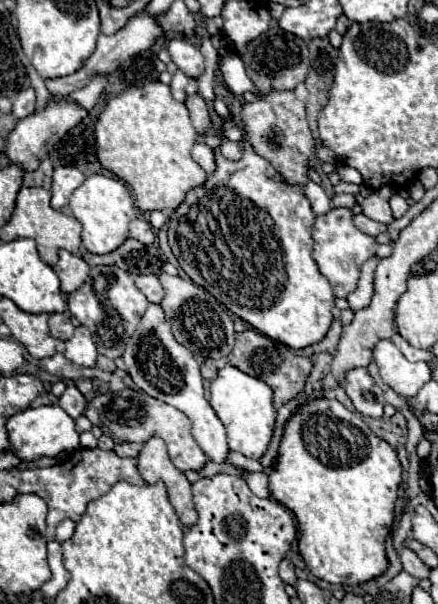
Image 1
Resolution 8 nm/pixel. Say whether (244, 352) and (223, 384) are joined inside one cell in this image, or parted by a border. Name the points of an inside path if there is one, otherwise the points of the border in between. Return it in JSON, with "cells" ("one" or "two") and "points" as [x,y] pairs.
{"cells":"two","points":[[212,380],[217,377],[217,372],[226,365],[233,365],[236,369],[241,369],[246,375],[260,379]]}

